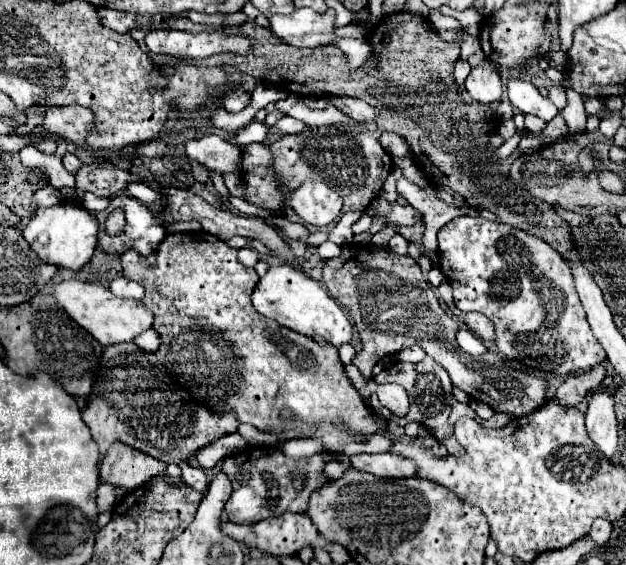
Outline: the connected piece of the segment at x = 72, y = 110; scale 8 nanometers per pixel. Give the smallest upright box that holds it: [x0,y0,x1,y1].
[41,107,95,147]

